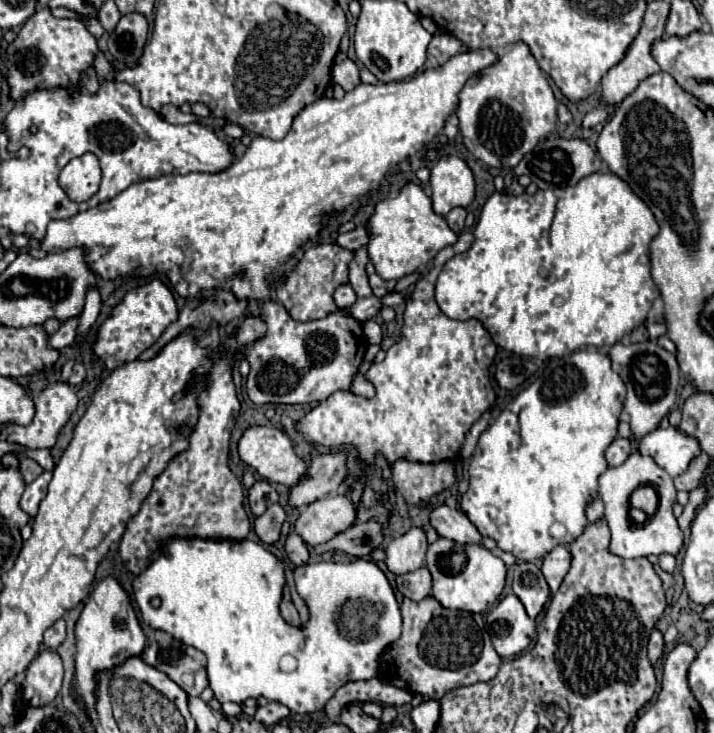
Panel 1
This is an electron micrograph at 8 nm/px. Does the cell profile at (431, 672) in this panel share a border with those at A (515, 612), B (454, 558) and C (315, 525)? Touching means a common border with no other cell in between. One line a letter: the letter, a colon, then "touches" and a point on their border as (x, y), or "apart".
A: touches (491, 638)
B: touches (455, 609)
C: apart

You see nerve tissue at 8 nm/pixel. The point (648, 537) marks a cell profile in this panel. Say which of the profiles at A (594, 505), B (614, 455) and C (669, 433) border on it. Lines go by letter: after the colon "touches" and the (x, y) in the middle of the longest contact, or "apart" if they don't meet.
A: touches (603, 504)
B: touches (620, 464)
C: touches (656, 463)

